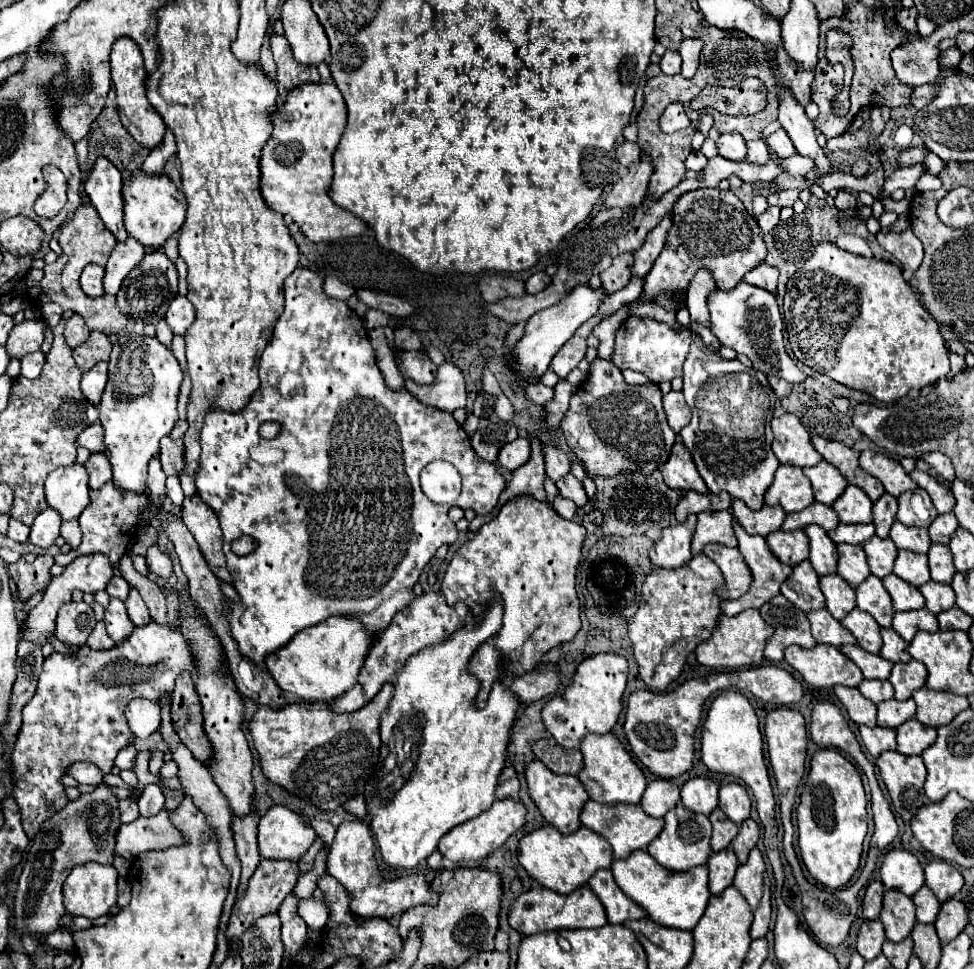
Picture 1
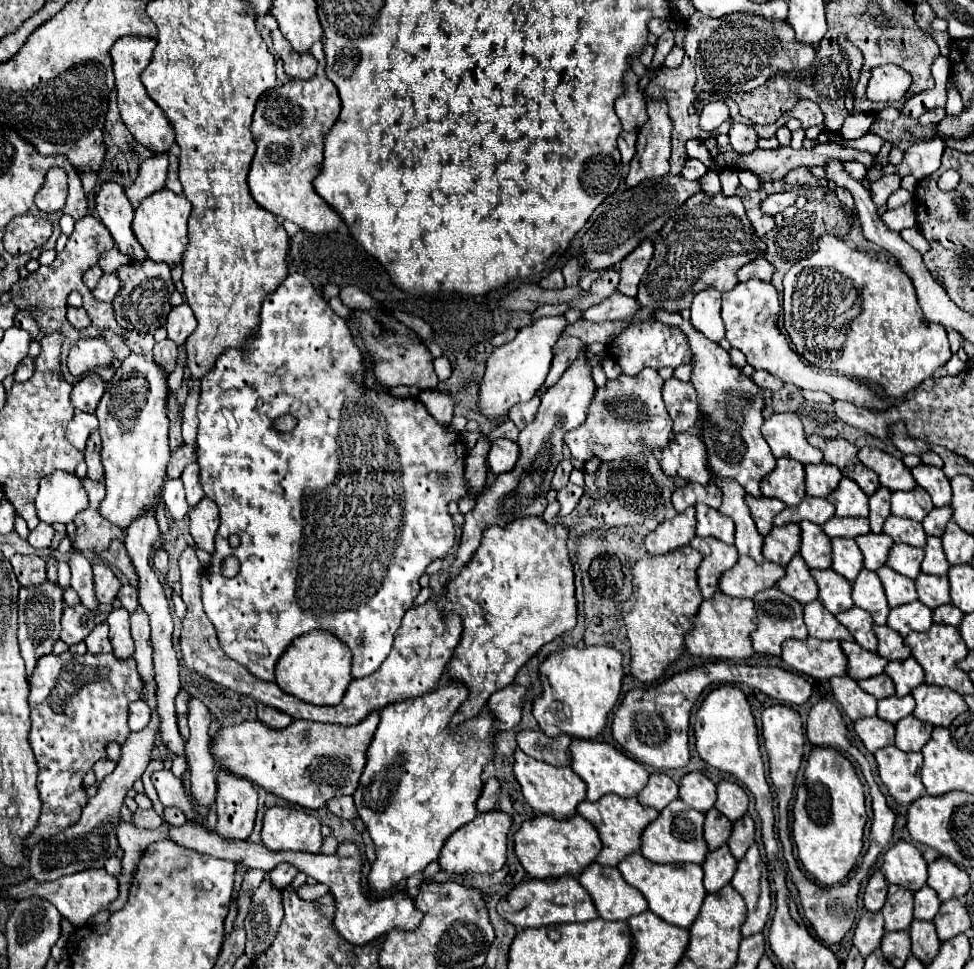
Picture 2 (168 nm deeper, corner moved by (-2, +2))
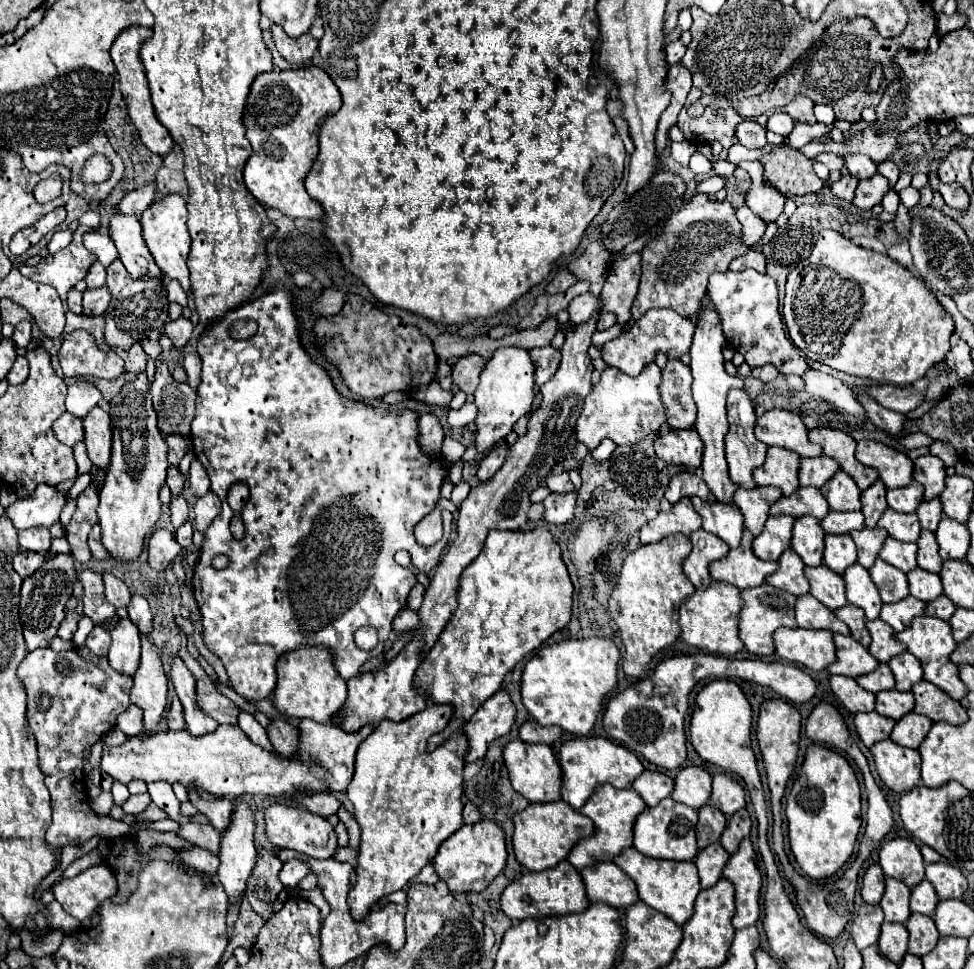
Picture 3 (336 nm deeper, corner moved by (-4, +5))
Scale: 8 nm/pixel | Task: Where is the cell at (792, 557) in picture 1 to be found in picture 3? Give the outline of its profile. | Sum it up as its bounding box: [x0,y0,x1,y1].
[754,515,794,561]

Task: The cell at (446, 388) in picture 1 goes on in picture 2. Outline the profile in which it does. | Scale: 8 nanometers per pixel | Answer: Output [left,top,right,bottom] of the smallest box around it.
[420,390,454,424]

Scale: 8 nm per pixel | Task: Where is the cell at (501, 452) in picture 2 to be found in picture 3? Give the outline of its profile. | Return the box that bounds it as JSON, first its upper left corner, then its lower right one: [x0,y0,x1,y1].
[478,447,508,481]

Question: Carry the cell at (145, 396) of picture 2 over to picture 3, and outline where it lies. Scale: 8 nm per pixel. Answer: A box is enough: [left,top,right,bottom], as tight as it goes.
[98,371,168,559]

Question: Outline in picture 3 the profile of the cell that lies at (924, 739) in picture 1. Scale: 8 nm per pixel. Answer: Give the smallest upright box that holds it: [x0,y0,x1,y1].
[890,711,932,749]

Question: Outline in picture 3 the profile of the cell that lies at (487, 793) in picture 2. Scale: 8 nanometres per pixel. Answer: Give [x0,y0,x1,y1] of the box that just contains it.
[464,801,482,823]

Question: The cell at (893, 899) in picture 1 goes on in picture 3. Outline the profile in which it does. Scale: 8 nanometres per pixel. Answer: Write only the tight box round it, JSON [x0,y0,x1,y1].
[880,879,910,923]

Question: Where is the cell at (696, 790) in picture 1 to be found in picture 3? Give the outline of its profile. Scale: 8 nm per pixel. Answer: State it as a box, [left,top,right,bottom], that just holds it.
[672,767,712,809]

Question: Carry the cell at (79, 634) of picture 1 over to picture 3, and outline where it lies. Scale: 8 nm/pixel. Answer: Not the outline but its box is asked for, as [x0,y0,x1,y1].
[58,609,80,641]

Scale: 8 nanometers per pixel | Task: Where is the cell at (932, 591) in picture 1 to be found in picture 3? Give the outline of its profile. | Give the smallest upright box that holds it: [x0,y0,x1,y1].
[908,567,942,603]

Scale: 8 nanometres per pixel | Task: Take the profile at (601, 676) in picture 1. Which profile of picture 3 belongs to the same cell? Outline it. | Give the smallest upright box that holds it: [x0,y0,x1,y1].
[522,639,620,735]

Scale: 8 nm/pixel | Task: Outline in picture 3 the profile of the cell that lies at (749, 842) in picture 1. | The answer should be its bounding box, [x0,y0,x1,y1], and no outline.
[720,809,752,855]

